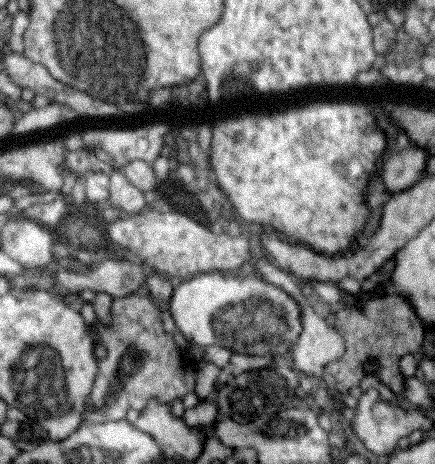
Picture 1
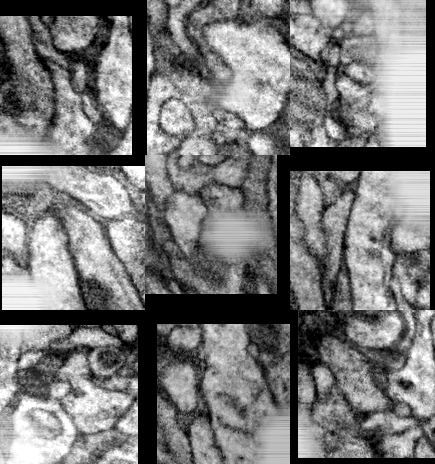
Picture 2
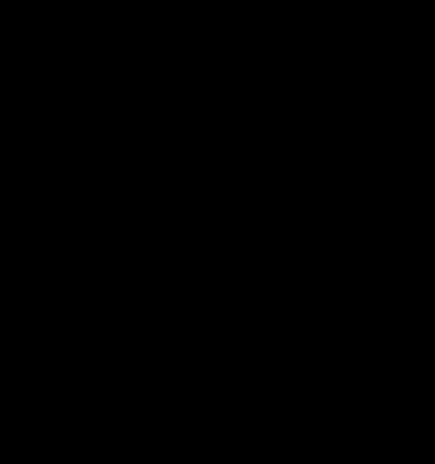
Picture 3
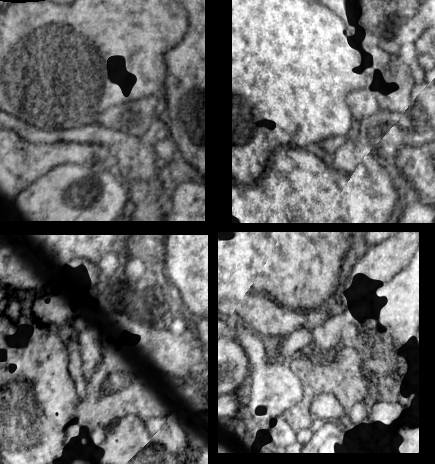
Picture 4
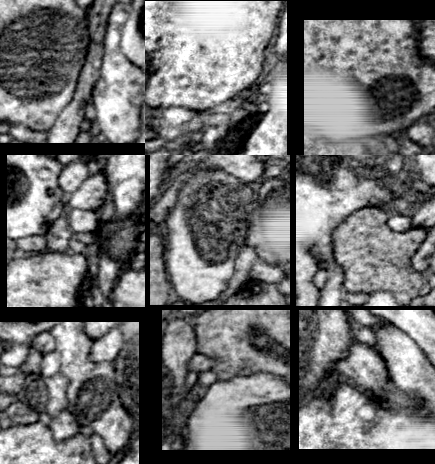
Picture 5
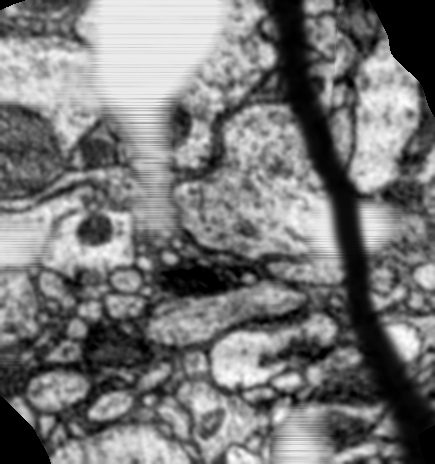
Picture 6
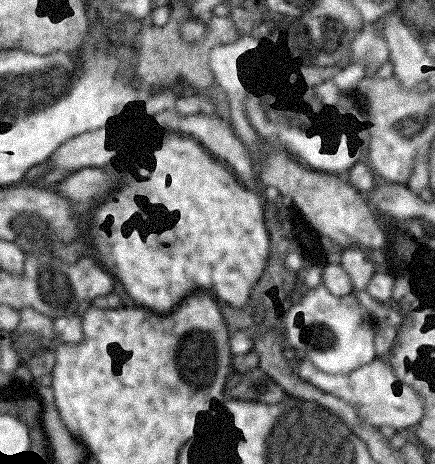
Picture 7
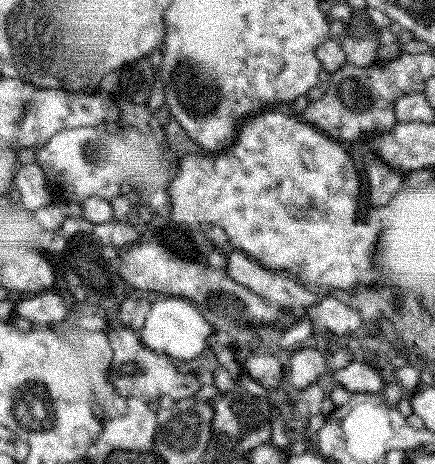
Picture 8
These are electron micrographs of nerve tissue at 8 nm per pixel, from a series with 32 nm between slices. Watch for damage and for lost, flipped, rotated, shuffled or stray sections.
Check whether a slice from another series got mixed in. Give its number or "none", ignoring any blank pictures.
2

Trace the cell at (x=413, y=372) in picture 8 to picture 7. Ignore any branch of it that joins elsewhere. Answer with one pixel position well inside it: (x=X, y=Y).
(x=137, y=5)

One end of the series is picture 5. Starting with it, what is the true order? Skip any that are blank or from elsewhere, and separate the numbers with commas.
5, 1, 7, 4, 6, 8

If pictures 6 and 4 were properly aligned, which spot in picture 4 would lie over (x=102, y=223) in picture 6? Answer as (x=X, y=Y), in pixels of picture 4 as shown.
(x=96, y=190)

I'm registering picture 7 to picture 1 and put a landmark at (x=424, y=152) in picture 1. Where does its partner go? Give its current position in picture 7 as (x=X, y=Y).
(x=67, y=189)

